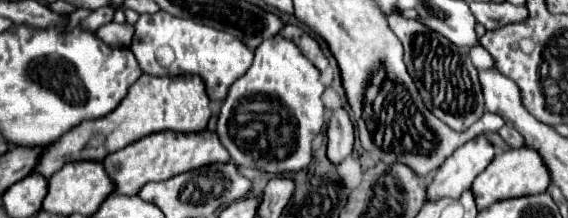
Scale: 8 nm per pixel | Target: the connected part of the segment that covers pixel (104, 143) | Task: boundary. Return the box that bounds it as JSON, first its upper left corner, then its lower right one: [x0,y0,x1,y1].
[34,73,212,179]

